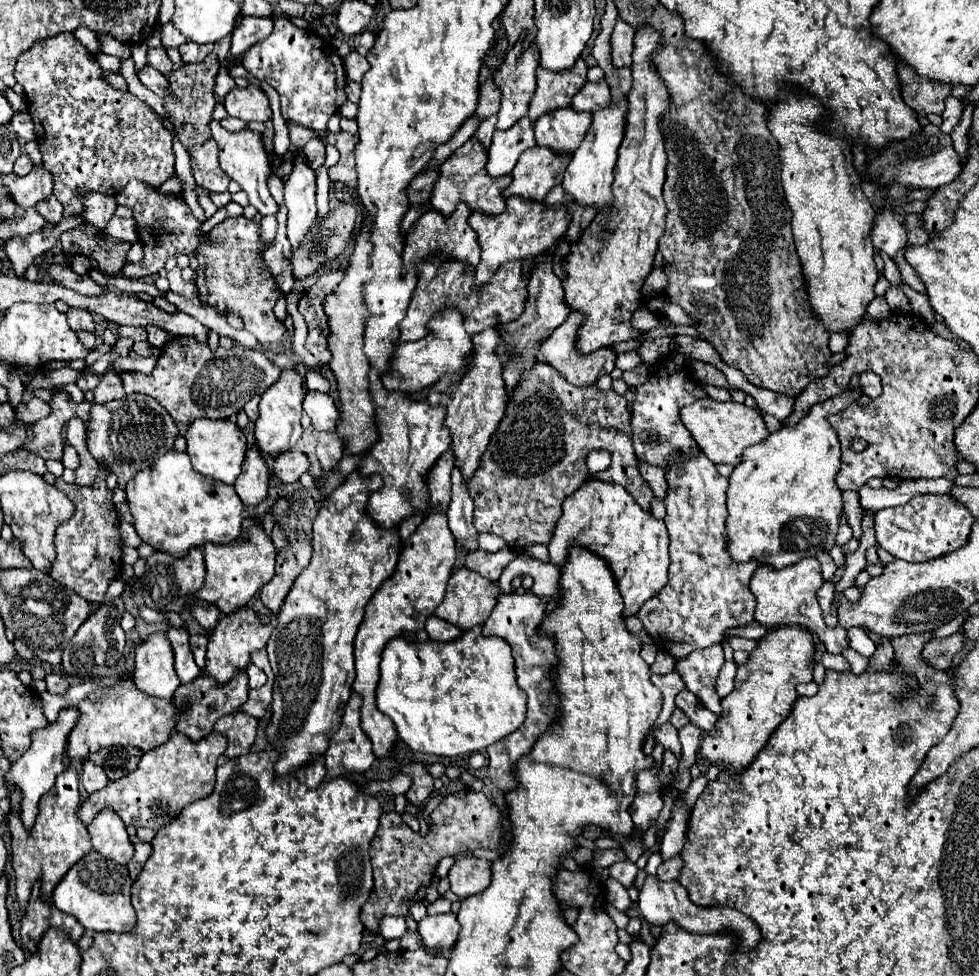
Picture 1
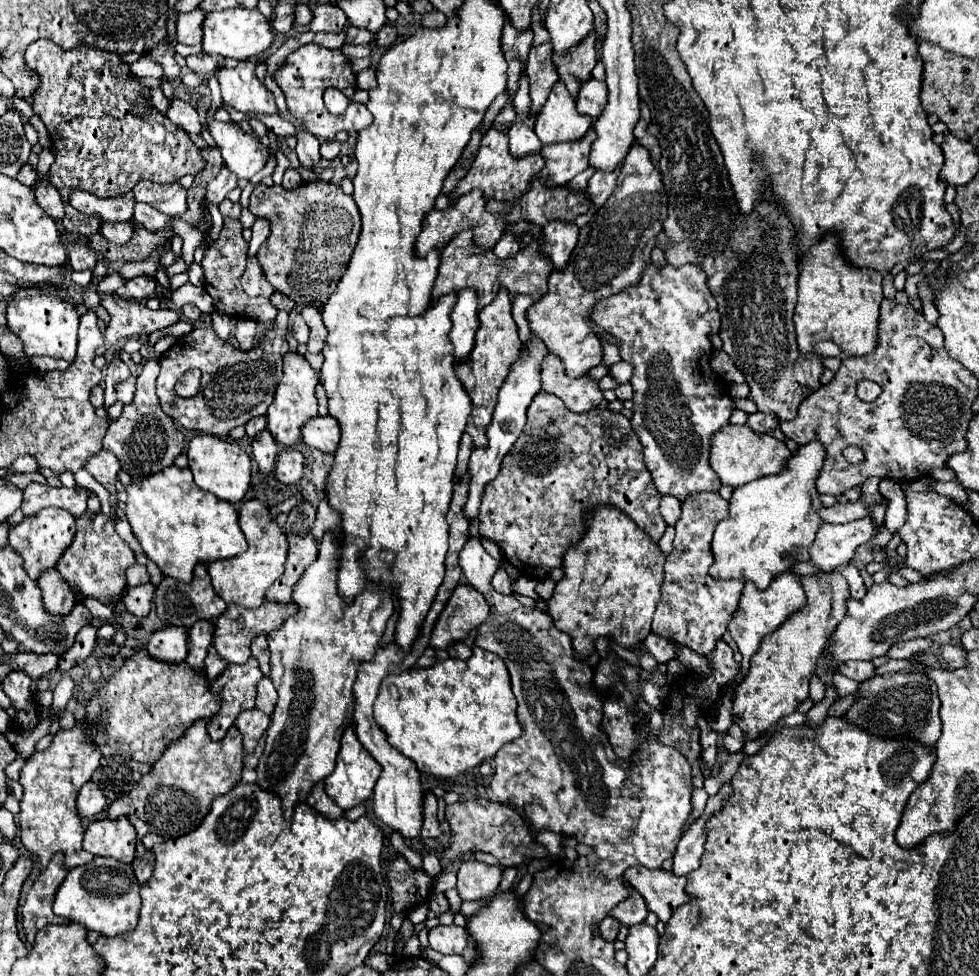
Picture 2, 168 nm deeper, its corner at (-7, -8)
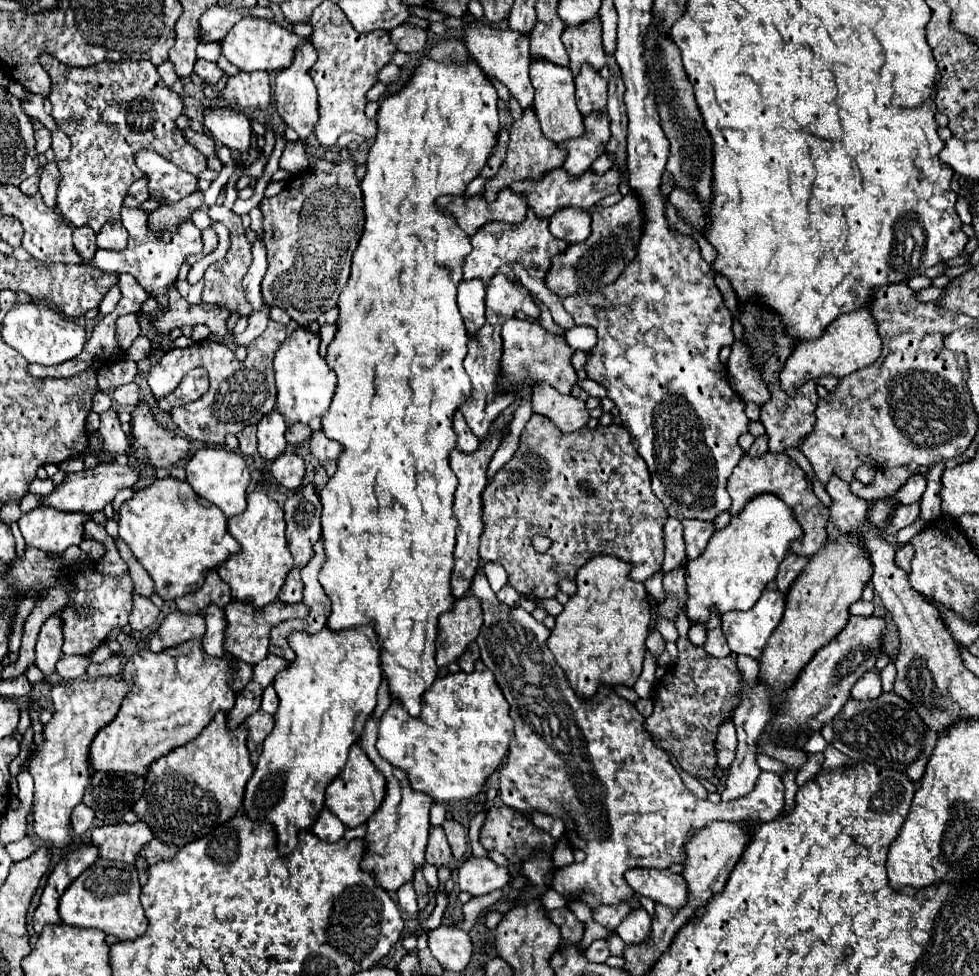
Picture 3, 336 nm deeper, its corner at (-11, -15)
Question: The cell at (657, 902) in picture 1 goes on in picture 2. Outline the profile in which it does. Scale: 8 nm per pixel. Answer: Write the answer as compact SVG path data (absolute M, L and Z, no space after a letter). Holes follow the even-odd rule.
M632 866L628 872L624 872L624 878L642 894L648 910L654 912L662 922L672 916L672 908L678 908L690 900L690 896L684 892L686 876L676 876L664 868L648 870L642 866Z

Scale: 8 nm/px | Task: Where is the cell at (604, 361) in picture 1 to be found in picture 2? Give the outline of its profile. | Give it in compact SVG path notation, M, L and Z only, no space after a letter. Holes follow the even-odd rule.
M548 354L542 360L540 378L542 378L542 390L558 396L572 412L588 412L602 402L602 392L598 388L598 382L586 376L576 380L568 378L562 362L554 354Z

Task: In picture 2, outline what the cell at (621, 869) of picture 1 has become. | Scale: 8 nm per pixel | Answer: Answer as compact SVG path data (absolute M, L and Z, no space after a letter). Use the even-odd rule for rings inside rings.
M634 890L632 896L624 902L620 902L614 910L611 911L610 916L616 918L620 924L624 926L632 926L632 924L640 924L646 920L646 904L644 904L644 898Z

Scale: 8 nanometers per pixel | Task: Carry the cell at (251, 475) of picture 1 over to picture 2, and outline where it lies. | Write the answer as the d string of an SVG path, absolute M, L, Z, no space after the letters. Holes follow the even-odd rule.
M264 428L264 432L258 432L252 440L252 454L254 454L254 460L258 462L260 466L260 472L268 474L276 462L276 456L278 456L278 444L276 440L272 440L272 434Z

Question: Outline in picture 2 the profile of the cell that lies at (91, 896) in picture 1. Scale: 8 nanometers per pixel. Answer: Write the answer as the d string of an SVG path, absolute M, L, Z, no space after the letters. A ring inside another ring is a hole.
M96 856L90 864L76 866L68 872L66 880L56 892L54 914L66 920L80 922L88 930L96 930L104 936L118 936L134 930L138 924L138 912L140 912L138 890L140 884L130 864L120 864L120 860Z

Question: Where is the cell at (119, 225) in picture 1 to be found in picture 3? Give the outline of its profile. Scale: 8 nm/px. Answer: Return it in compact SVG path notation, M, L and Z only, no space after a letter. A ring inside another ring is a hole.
M120 223L108 225L108 227L104 227L104 231L98 233L98 247L120 251L126 247L126 239L128 239L128 231L124 231L124 227Z

